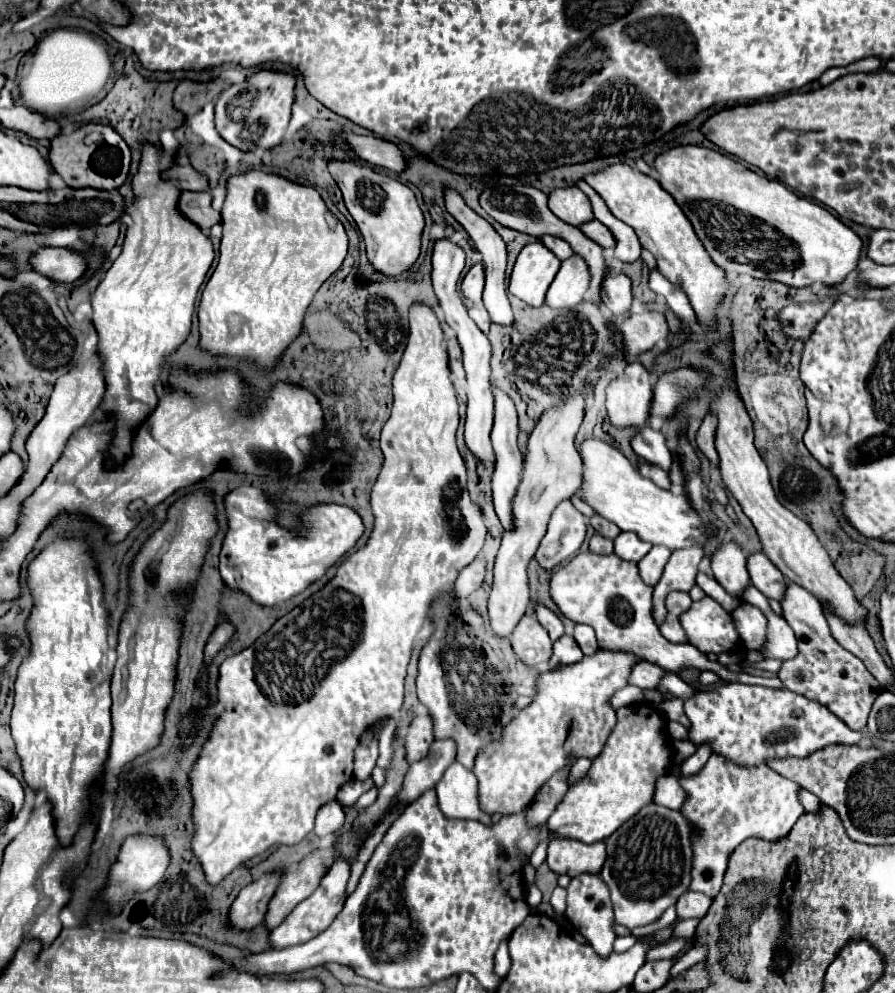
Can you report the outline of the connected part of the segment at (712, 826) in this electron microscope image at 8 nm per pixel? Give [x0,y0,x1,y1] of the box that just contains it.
[679,754,805,898]

